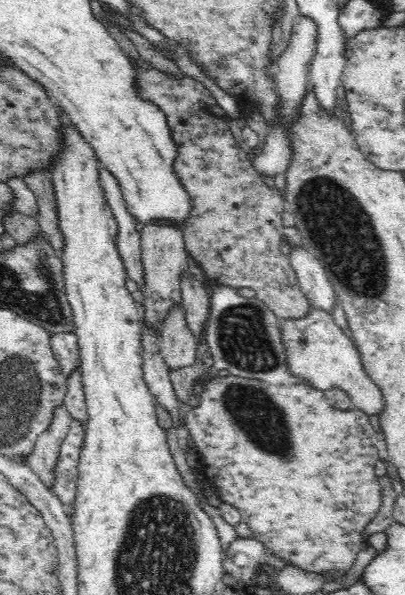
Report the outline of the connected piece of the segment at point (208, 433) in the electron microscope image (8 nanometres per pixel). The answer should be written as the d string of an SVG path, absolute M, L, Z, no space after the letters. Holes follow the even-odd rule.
M211 373L201 382L196 393L196 400L186 404L186 407L183 418L186 422L186 430L190 431L189 442L194 442L194 449L198 451L199 458L204 460L208 478L211 482L214 482L218 498L221 498L220 502L234 506L234 510L238 510L238 514L242 515L241 522L246 522L246 526L250 526L250 538L262 542L268 550L271 550L272 554L276 554L279 558L295 564L301 570L313 574L340 577L354 566L360 552L366 549L363 540L364 530L376 518L383 501L382 484L380 484L376 475L376 464L384 459L386 445L382 442L382 433L378 433L378 426L373 426L370 423L368 413L359 409L338 410L338 408L332 406L328 397L324 397L323 393L308 385L300 383L271 385L249 378L238 378L237 376L220 377L214 373ZM280 454L286 454L286 458L298 458L298 460L264 460L264 458L284 458Z

